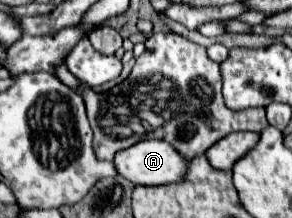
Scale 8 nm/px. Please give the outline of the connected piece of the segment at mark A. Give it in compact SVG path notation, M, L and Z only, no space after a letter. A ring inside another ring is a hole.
M141 140L139 144L117 152L115 166L121 176L133 184L161 186L185 180L187 160L165 140Z

